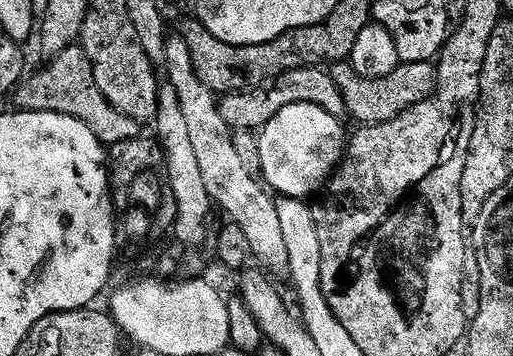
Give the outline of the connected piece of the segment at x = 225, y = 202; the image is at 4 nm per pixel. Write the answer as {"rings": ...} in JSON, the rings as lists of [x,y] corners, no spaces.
{"rings":[[[180,36],[166,39],[166,61],[164,68],[170,72],[168,84],[176,88],[176,96],[180,100],[180,109],[184,112],[184,125],[188,128],[188,137],[200,163],[200,176],[204,176],[204,188],[208,188],[208,196],[213,205],[218,206],[227,215],[229,221],[240,224],[244,228],[244,237],[252,247],[254,258],[263,271],[271,275],[289,275],[288,247],[284,244],[284,235],[280,228],[280,212],[277,201],[271,191],[240,160],[234,143],[234,131],[218,111],[219,99],[214,91],[209,90],[196,76],[196,64],[192,64],[192,52],[188,52],[188,44]]]}

